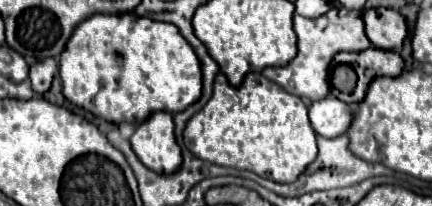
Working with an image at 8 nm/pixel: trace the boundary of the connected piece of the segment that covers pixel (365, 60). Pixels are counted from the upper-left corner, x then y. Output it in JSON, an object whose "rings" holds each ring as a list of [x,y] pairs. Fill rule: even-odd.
{"rings":[[[368,47],[368,49],[358,51],[358,53],[336,53],[334,63],[346,63],[358,75],[356,89],[342,99],[348,105],[364,99],[366,87],[370,85],[370,81],[374,77],[382,77],[382,75],[384,77],[398,77],[404,69],[404,61],[402,61],[400,53],[374,49],[374,47]]]}

